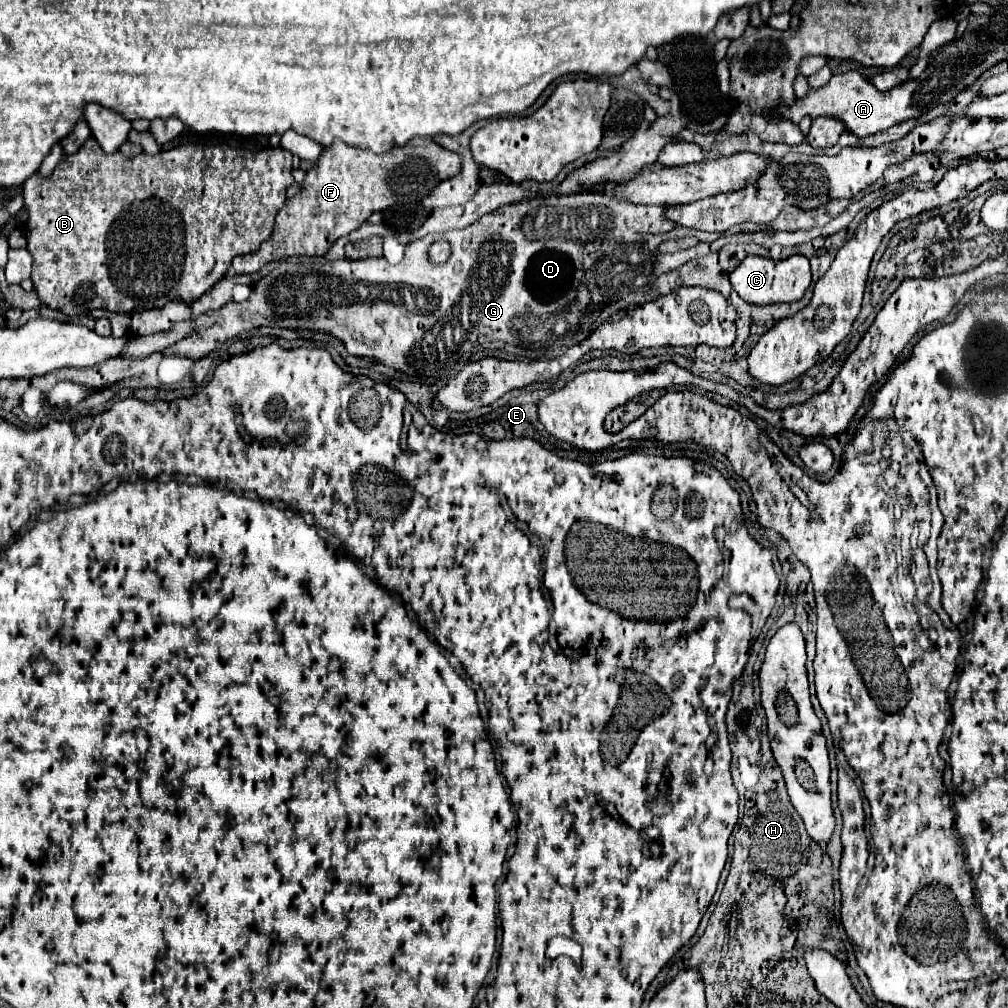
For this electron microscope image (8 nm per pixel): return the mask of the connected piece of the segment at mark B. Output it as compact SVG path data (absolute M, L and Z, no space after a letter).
M88 138L84 146L76 154L66 154L60 164L54 168L52 176L44 178L38 172L24 182L24 206L28 210L28 224L26 224L26 240L28 250L34 256L32 266L32 282L34 290L42 304L52 310L62 312L64 316L80 316L88 314L88 310L106 308L112 312L136 314L140 310L160 308L170 300L182 298L184 302L192 304L198 300L206 290L210 290L218 280L224 278L230 260L248 252L258 250L258 246L272 234L274 218L278 210L286 202L286 190L294 182L292 178L292 152L284 148L268 148L268 150L244 150L234 148L228 144L182 144L170 150L164 150L156 156L138 154L134 158L126 158L120 150L114 154L104 154L96 138Z

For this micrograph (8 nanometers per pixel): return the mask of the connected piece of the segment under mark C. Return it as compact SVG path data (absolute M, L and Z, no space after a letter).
M796 254L778 262L760 256L746 256L742 264L730 274L730 282L738 296L750 304L766 306L774 302L796 302L810 286L810 262L808 258Z

